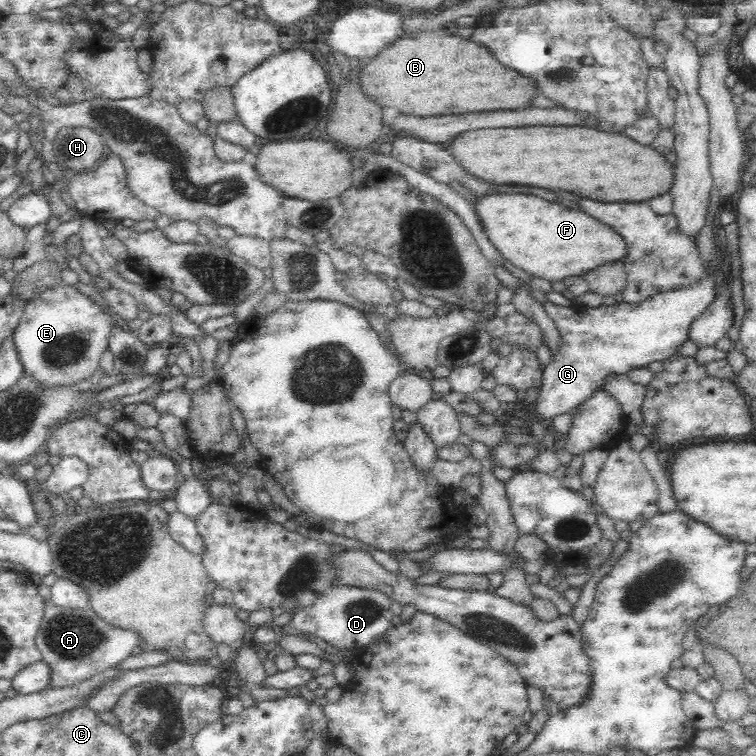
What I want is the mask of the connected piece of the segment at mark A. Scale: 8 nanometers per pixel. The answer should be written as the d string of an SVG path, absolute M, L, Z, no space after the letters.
M46 601L46 614L36 636L36 645L52 669L52 687L81 681L109 666L122 663L132 656L134 647L140 644L142 633L138 629L116 625L91 606L62 608L50 601Z

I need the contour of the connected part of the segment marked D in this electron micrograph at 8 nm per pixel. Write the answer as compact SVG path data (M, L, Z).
M334 581L332 586L316 592L312 602L298 608L294 618L279 629L280 633L312 633L328 646L336 649L361 649L368 646L377 634L384 632L392 624L393 616L390 609L393 602L390 595L381 588L367 588L366 586L351 586Z

